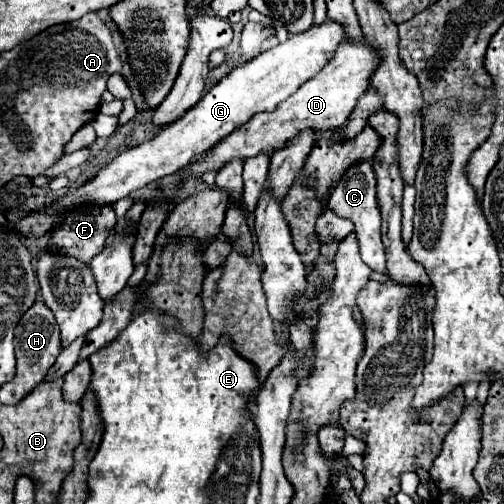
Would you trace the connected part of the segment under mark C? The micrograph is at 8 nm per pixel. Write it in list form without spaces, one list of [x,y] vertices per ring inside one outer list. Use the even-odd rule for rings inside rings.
[[[372,160],[360,162],[346,170],[346,174],[332,188],[328,208],[332,212],[336,212],[336,216],[348,218],[354,222],[354,234],[356,234],[356,240],[360,246],[362,260],[374,272],[384,274],[386,272],[386,254],[384,254],[384,246],[380,240],[380,208],[378,208],[378,200],[376,200],[376,178],[372,174]]]

